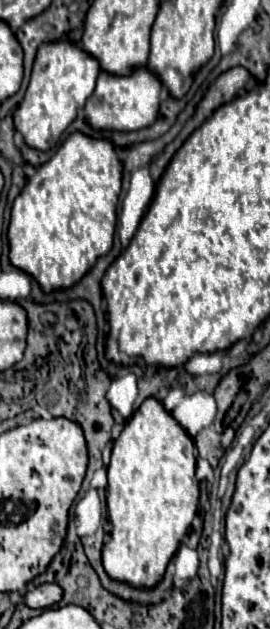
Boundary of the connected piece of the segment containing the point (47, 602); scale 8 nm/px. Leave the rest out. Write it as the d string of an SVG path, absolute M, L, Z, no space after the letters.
M40 584L24 594L24 604L28 608L50 608L60 602L62 588L58 584Z

